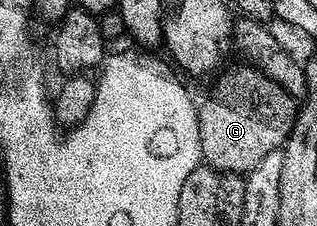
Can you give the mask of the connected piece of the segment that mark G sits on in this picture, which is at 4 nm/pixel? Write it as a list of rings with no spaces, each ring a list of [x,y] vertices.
[[[243,65],[239,70],[217,75],[219,78],[215,80],[210,95],[203,102],[201,99],[198,106],[198,127],[202,162],[217,170],[245,176],[252,168],[256,168],[256,164],[260,164],[260,160],[264,160],[264,156],[268,156],[268,152],[286,145],[286,138],[292,132],[294,122],[298,118],[299,103],[267,74],[253,65]]]

